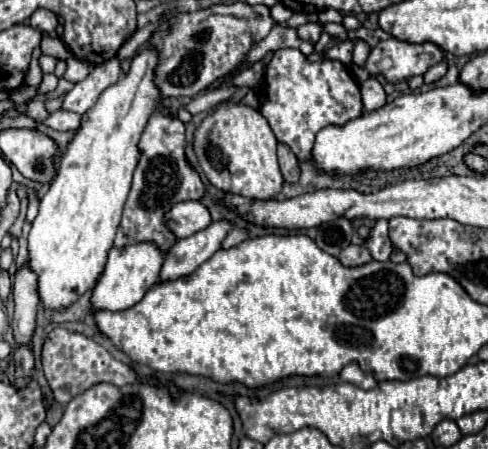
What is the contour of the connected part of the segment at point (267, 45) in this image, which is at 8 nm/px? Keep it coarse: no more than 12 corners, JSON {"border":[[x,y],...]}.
{"border":[[275,24],[263,42],[249,52],[245,66],[279,48],[297,48],[305,56],[313,44],[297,28]]}

